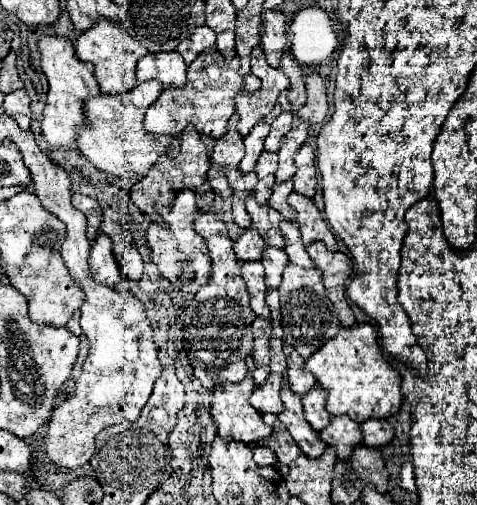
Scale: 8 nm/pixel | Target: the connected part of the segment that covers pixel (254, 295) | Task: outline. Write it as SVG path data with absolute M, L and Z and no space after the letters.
M252 260L248 264L240 264L240 268L242 268L242 278L246 282L246 288L250 292L250 306L254 314L270 318L270 308L264 300L268 290L264 284L264 266L260 264L260 260Z

